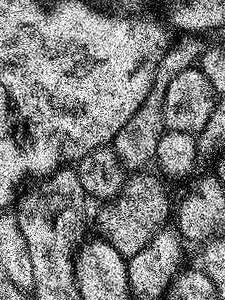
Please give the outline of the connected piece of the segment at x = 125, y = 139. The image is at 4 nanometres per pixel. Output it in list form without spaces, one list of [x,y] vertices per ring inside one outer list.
[[[185,37],[182,43],[174,42],[168,51],[163,53],[163,57],[157,66],[155,81],[139,109],[131,113],[131,121],[119,129],[119,133],[113,138],[113,152],[119,157],[119,162],[126,172],[137,173],[145,167],[152,164],[155,160],[155,149],[159,149],[159,137],[166,131],[165,122],[163,121],[163,97],[167,93],[167,85],[171,85],[171,77],[183,69],[194,66],[200,60],[201,54],[205,52],[206,44],[200,43],[200,38]]]

